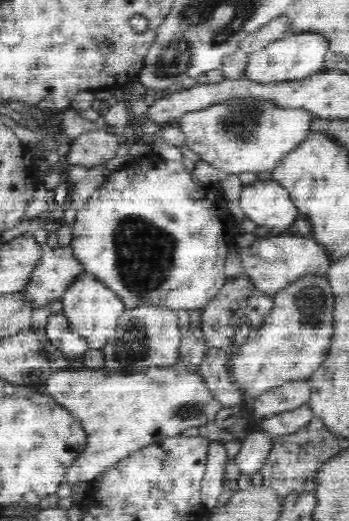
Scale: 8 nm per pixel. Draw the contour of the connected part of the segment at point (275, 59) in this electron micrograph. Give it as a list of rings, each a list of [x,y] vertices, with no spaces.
[[[292,32],[271,40],[259,51],[248,56],[249,65],[244,76],[250,80],[302,80],[323,70],[330,42],[320,32]]]

